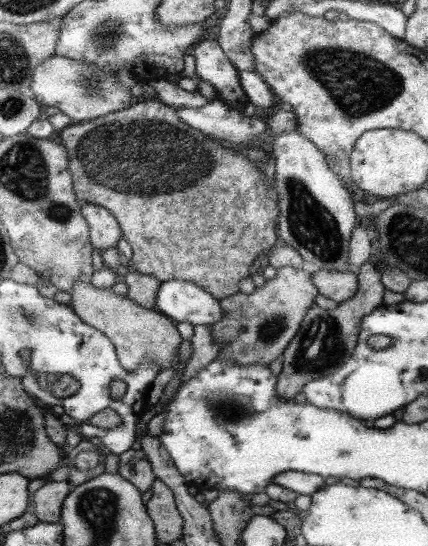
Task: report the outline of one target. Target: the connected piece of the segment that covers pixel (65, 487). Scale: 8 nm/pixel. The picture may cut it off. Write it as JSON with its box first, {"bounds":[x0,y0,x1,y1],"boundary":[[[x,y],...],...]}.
{"bounds":[31,479,70,523],"boundary":[[[51,479],[37,489],[31,496],[37,519],[47,523],[60,523],[63,500],[70,490],[69,481]]]}

